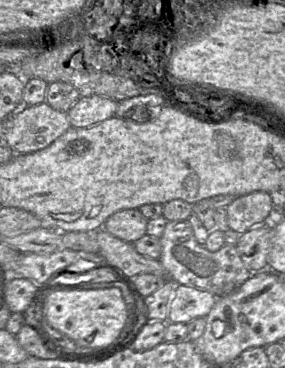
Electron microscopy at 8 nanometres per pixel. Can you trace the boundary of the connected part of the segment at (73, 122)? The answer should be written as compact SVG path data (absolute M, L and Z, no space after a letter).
M104 96L80 97L67 112L71 127L87 128L116 114L118 102Z

